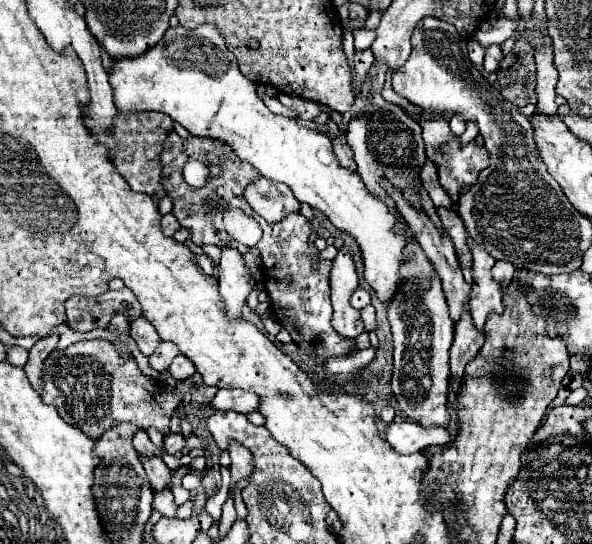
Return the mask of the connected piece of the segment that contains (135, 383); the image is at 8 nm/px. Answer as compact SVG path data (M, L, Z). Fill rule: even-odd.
M101 339L53 351L45 361L43 381L43 403L55 405L63 421L83 429L89 437L101 437L103 431L123 421L131 421L141 429L149 429L149 425L153 425L163 431L169 427L173 409L181 403L181 393L177 389L169 393L163 387L157 387L153 379L139 371L135 359L123 361L111 343Z

